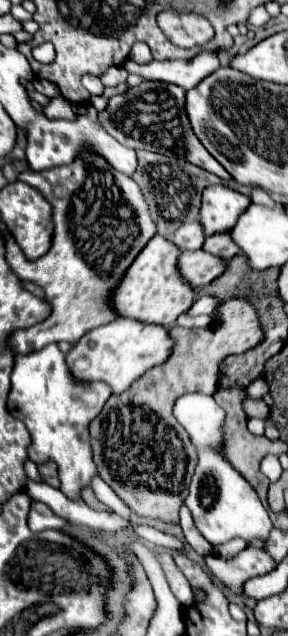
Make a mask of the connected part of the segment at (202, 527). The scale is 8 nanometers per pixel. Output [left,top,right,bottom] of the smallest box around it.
[174,394,272,544]

